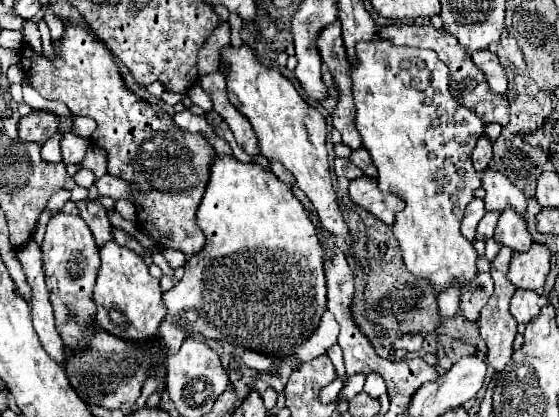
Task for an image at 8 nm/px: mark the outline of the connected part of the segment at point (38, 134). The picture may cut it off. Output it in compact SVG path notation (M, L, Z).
M32 110L28 116L20 118L18 134L26 142L46 142L58 130L58 116L50 110Z

